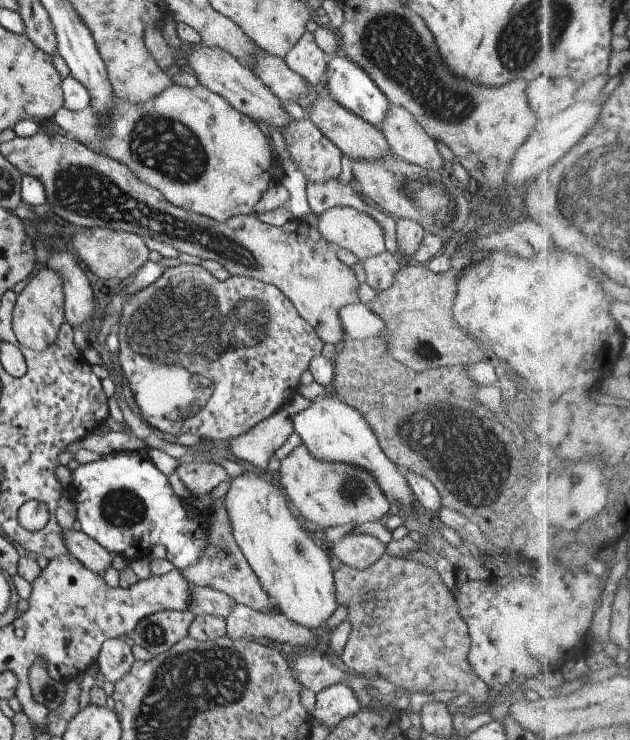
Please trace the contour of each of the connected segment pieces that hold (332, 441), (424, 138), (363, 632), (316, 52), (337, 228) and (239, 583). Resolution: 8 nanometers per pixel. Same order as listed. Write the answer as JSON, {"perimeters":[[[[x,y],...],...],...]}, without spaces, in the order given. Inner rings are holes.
{"perimeters":[[[[325,394],[321,396],[311,400],[311,404],[305,410],[290,417],[292,432],[301,439],[305,449],[319,461],[346,463],[368,471],[382,494],[397,504],[400,512],[405,512],[411,518],[415,517],[415,511],[410,507],[413,496],[403,478],[403,472],[398,472],[381,453],[378,441],[362,415],[353,407],[339,402],[337,398]]],[[[389,104],[388,114],[379,126],[390,152],[401,161],[416,165],[429,171],[441,171],[443,159],[435,148],[435,140],[431,139],[423,128],[402,108]]],[[[387,554],[365,569],[355,569],[338,561],[333,562],[332,568],[336,604],[345,606],[345,619],[351,625],[343,653],[336,659],[347,672],[360,675],[369,683],[378,676],[388,681],[389,686],[404,691],[405,695],[449,691],[456,696],[467,694],[475,704],[486,702],[491,689],[470,670],[466,662],[471,645],[468,629],[456,610],[451,590],[443,585],[437,572],[419,562]]],[[[305,31],[282,60],[288,70],[303,78],[309,86],[322,86],[328,57],[315,45],[311,33]]],[[[332,207],[317,216],[315,231],[328,243],[351,252],[361,262],[384,251],[384,231],[382,227],[366,213],[354,210],[352,207]]],[[[222,497],[217,498],[208,508],[205,539],[201,557],[194,564],[183,568],[180,576],[189,585],[208,587],[221,592],[236,604],[261,613],[272,612],[272,602],[260,588],[257,578],[232,538],[228,517],[222,506]]]]}

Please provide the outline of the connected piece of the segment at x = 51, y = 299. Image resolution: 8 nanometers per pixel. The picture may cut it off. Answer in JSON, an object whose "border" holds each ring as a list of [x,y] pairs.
{"border":[[[48,267],[36,268],[27,285],[17,294],[12,307],[10,322],[16,342],[33,351],[46,350],[65,323],[64,295],[59,276]]]}

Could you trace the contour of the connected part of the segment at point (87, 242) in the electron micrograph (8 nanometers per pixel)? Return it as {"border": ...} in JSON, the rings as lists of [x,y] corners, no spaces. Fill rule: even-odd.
{"border":[[[83,227],[83,230],[79,230],[79,234],[72,238],[72,243],[77,258],[83,261],[93,274],[103,279],[119,278],[123,280],[131,274],[135,275],[147,260],[149,252],[143,240],[135,234],[98,227]]]}

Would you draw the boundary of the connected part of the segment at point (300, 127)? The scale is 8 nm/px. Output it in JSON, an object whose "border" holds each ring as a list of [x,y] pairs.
{"border":[[[291,119],[280,132],[291,162],[308,182],[337,179],[341,152],[307,119]]]}

